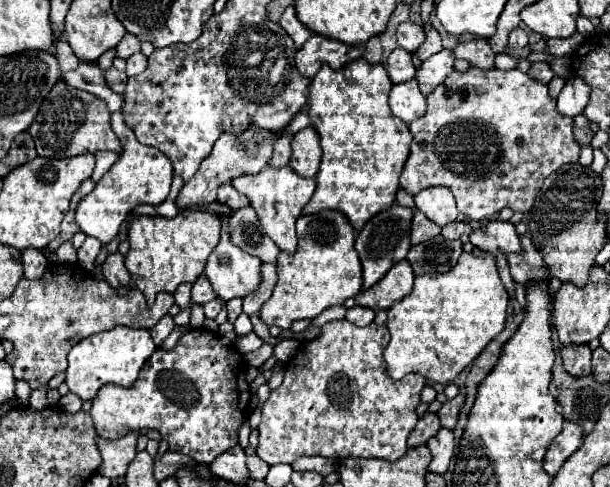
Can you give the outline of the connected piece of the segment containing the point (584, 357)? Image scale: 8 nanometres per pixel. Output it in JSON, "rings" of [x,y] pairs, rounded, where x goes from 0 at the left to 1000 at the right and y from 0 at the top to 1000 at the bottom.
{"rings":[[[943,708],[920,717],[923,754],[939,774],[969,770],[969,717],[966,708]]]}

